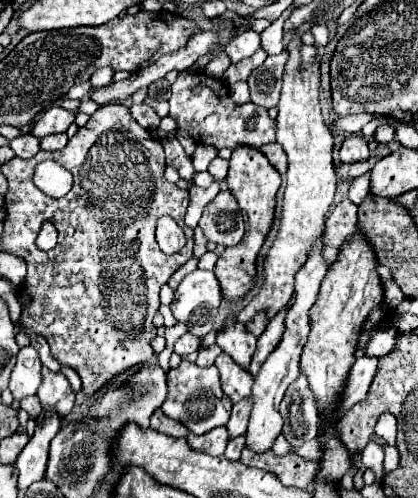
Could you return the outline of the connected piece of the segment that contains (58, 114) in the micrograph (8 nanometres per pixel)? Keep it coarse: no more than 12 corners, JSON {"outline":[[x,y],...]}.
{"outline":[[51,106],[35,118],[31,134],[65,132],[75,122],[75,114]]}

